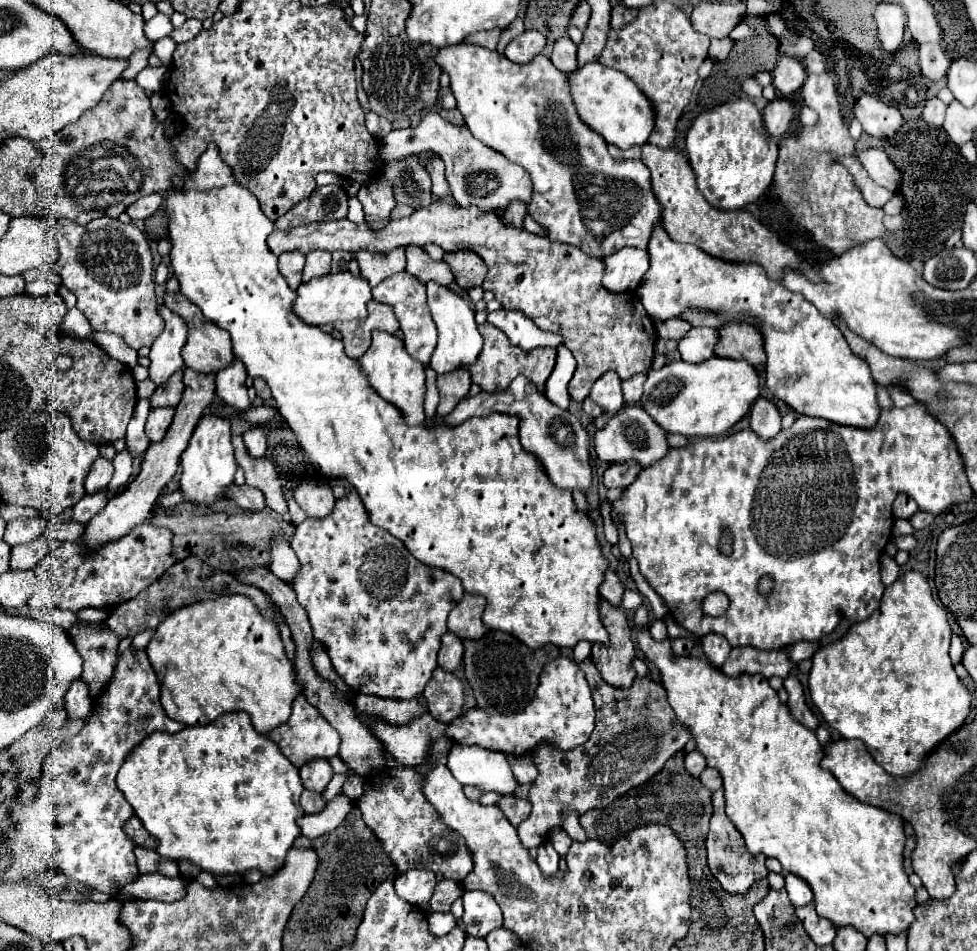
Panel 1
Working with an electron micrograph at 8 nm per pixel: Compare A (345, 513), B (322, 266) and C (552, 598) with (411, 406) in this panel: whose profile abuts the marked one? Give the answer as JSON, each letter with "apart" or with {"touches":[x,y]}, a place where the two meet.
{"A":"apart","B":"apart","C":{"touches":[385,398]}}

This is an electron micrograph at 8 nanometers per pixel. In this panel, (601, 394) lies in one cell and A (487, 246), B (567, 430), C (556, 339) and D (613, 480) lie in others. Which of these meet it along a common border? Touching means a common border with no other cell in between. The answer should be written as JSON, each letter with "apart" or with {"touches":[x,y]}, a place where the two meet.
{"A":{"touches":[602,374]},"B":"apart","C":"apart","D":"apart"}

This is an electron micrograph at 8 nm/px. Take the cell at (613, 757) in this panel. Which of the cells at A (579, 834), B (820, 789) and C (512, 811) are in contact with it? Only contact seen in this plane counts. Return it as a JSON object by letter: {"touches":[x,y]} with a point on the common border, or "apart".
{"A":{"touches":[563,813]},"B":{"touches":[674,711]},"C":{"touches":[528,815]}}

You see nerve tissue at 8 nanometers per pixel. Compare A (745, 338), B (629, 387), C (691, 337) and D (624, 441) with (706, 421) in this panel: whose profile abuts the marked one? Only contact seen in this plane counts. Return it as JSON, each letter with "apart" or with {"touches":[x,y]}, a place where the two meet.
{"A":{"touches":[738,360]},"B":{"touches":[643,387]},"C":{"touches":[696,362]},"D":{"touches":[652,417]}}

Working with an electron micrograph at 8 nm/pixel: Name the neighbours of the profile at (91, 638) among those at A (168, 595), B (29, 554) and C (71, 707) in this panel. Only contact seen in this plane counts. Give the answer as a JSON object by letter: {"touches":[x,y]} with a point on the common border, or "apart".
{"A":{"touches":[113,630]},"B":"apart","C":{"touches":[87,685]}}

